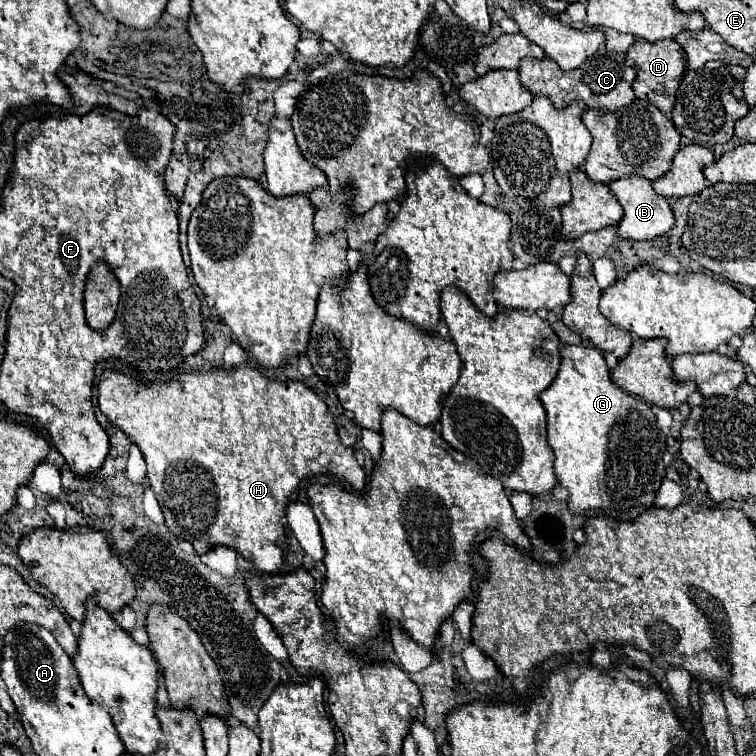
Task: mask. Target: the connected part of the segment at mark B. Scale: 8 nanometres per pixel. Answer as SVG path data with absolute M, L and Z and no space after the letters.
M630 175L630 177L620 177L616 181L610 181L610 189L612 193L618 197L620 205L624 207L624 217L618 223L618 233L622 239L632 239L632 241L646 241L646 239L654 239L660 233L666 233L674 227L674 211L670 201L666 201L666 197L658 195L652 189L652 181L646 177L638 177L638 175Z

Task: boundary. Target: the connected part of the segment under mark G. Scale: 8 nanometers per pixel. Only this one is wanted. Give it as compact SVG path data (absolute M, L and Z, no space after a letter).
M560 347L560 367L554 383L540 393L540 401L548 419L548 443L554 449L554 471L558 481L568 489L570 511L580 513L588 509L618 511L622 519L632 519L638 513L650 509L656 499L666 465L662 455L666 451L666 435L662 433L656 417L646 401L618 389L610 379L610 367L598 347Z

